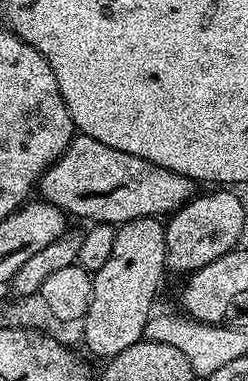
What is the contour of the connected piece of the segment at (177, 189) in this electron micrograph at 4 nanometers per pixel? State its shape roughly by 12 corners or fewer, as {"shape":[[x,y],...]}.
{"shape":[[89,136],[40,176],[39,199],[119,226],[167,217],[197,181]]}

